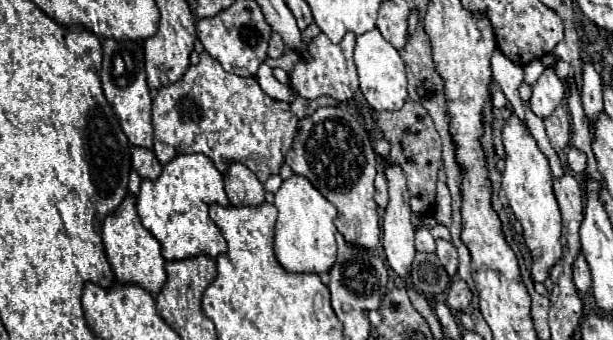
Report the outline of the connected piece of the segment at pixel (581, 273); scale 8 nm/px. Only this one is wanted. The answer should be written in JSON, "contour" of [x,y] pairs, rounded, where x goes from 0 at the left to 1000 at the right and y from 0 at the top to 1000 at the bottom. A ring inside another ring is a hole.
{"contour":[[[948,744],[935,774],[935,826],[938,826],[941,850],[951,862],[964,844],[964,797],[961,797],[961,779]]]}

